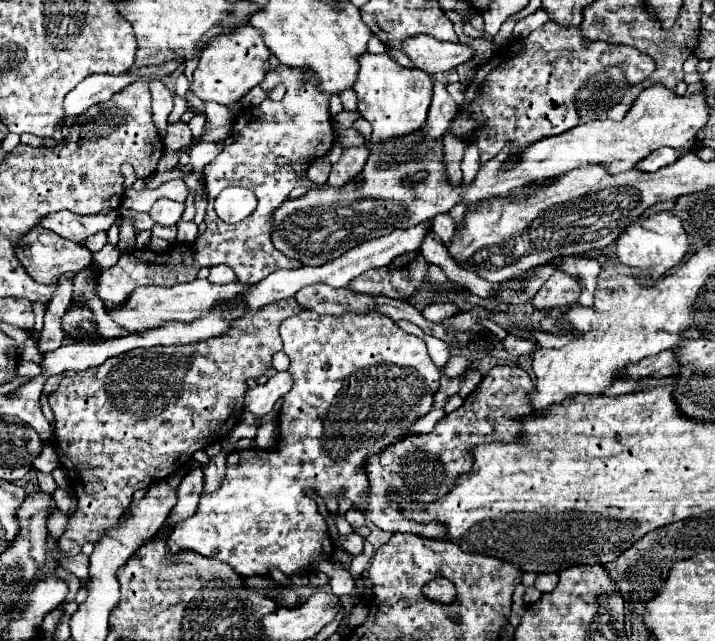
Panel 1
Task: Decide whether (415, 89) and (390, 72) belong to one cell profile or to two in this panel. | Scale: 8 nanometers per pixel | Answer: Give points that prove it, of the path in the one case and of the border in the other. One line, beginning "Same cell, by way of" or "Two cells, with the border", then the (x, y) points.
Same cell, by way of (402, 84)

